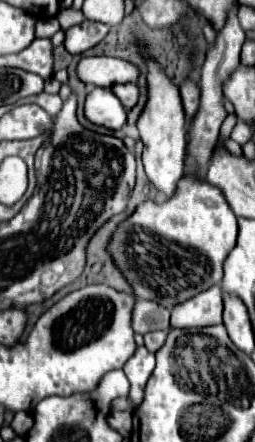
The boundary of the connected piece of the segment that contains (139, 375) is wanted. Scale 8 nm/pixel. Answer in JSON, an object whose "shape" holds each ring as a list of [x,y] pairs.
{"shape":[[[138,346],[136,352],[132,354],[132,358],[124,366],[124,372],[126,372],[128,380],[130,380],[132,408],[138,408],[138,404],[142,402],[144,384],[150,378],[152,370],[154,370],[154,354],[148,352],[144,346]]]}

